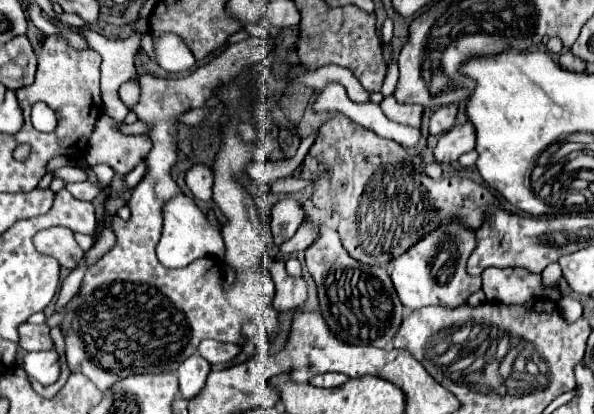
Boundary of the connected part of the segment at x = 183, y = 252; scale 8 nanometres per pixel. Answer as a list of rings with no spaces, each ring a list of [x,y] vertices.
[[[178,193],[176,197],[168,199],[162,205],[162,217],[164,217],[164,233],[162,233],[162,239],[156,247],[156,253],[158,253],[158,259],[166,267],[172,267],[172,269],[174,267],[186,267],[194,259],[206,257],[206,255],[224,257],[224,241],[222,241],[220,231],[214,229],[206,221],[206,215],[198,209],[194,199],[186,197],[184,193]]]

